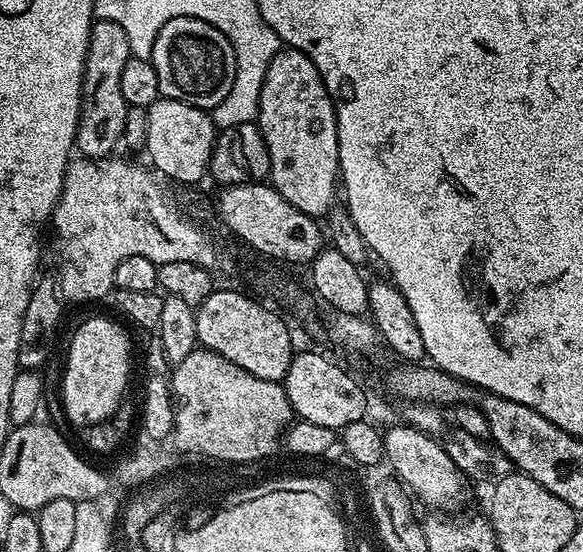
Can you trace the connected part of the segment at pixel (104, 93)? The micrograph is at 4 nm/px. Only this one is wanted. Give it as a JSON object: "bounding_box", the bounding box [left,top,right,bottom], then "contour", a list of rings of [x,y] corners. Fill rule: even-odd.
{"bounding_box":[74,33,131,159],"contour":[[[114,33],[106,55],[110,59],[87,58],[82,74],[82,108],[74,138],[77,154],[83,159],[105,159],[115,154],[114,146],[122,143],[125,113],[124,93],[120,93],[120,73],[124,73],[126,60],[131,58],[125,35]]]}

